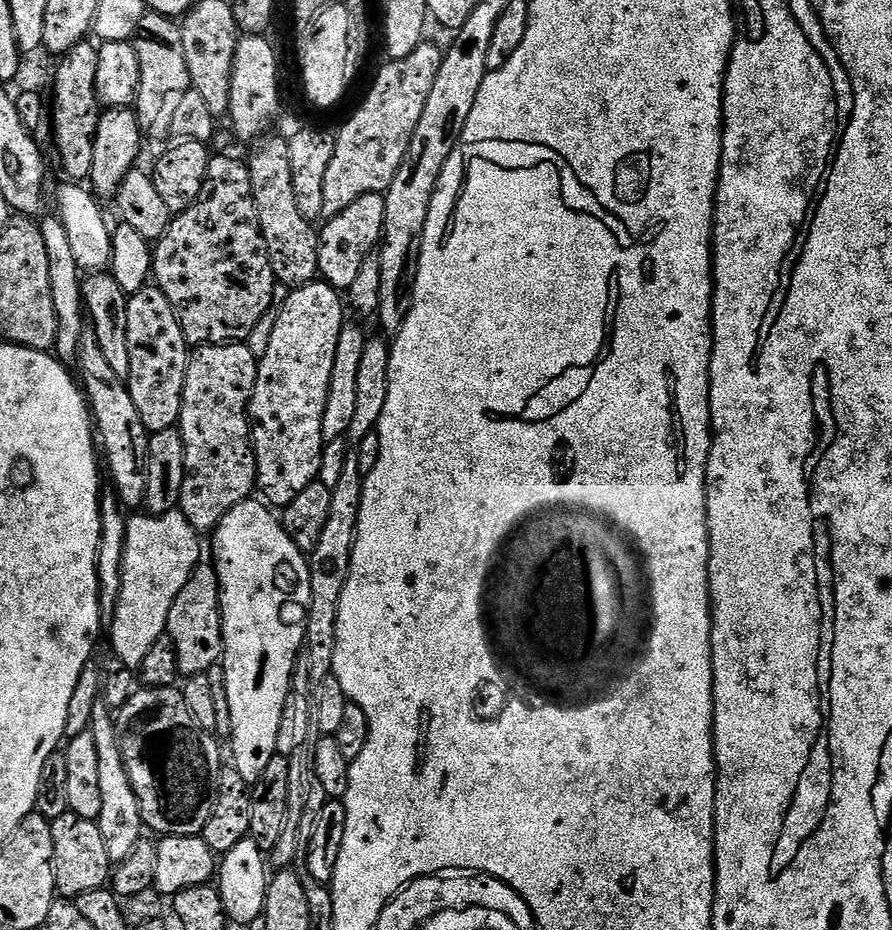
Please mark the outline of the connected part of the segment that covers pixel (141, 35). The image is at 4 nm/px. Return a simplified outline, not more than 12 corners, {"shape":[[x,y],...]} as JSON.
{"shape":[[147,14],[130,40],[145,125],[191,89],[181,25]]}

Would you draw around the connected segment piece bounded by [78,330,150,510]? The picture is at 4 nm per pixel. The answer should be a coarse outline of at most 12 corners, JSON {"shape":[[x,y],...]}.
{"shape":[[95,332],[82,391],[121,505],[148,491],[148,427]]}

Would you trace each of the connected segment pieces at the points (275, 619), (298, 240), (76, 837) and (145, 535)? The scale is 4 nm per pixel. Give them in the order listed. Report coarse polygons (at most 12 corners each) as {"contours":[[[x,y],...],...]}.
{"contours":[[[267,503],[214,530],[230,764],[278,754],[310,560]],[[288,140],[246,163],[270,266],[291,290],[320,276],[320,238],[294,198]],[[95,820],[51,821],[56,891],[75,898],[114,871]],[[183,512],[127,517],[114,656],[139,669],[201,563]]]}

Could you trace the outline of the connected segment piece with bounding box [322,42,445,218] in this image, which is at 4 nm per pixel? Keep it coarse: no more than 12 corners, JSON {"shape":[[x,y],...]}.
{"shape":[[443,47],[385,63],[335,133],[325,217],[387,192]]}

